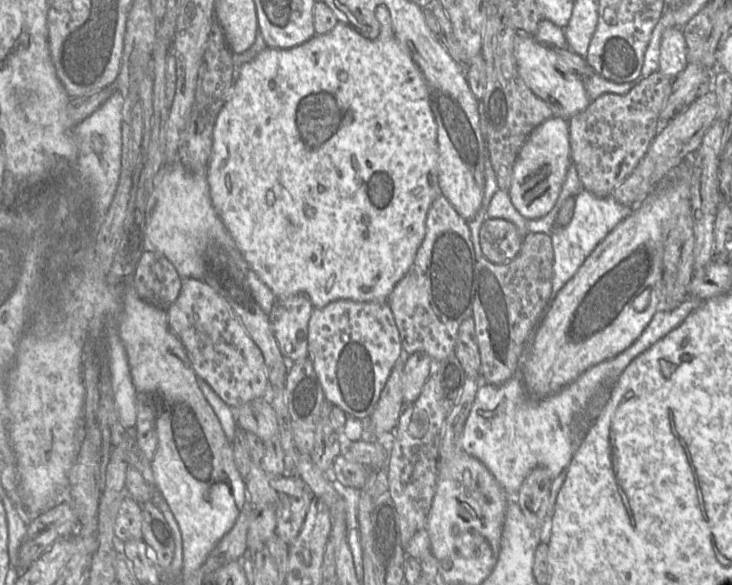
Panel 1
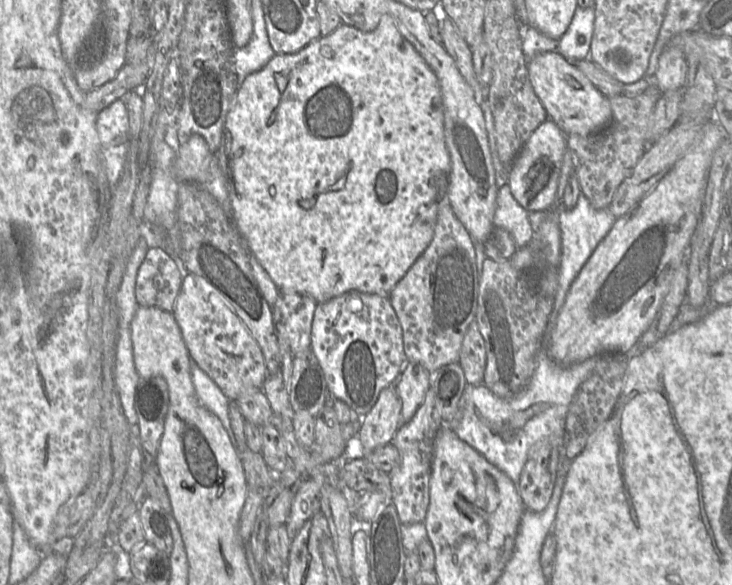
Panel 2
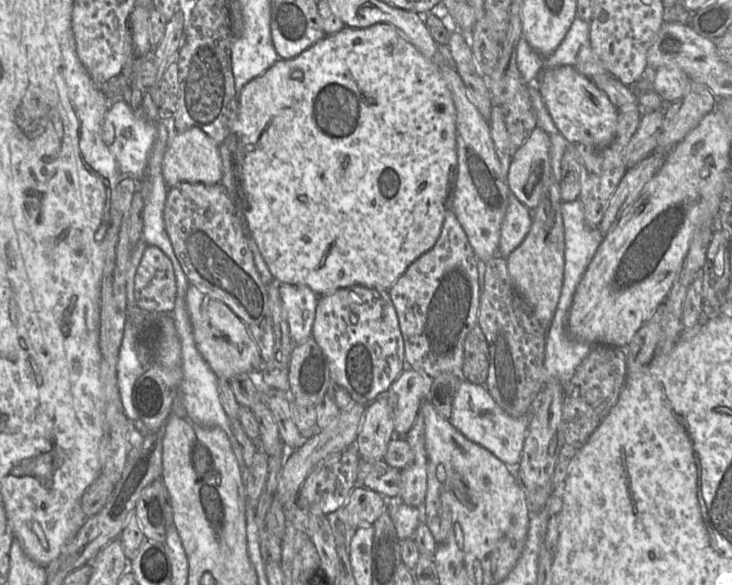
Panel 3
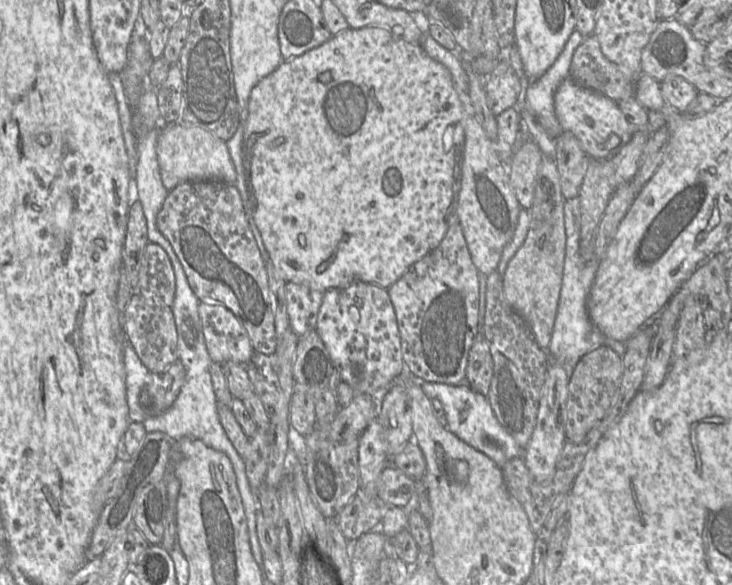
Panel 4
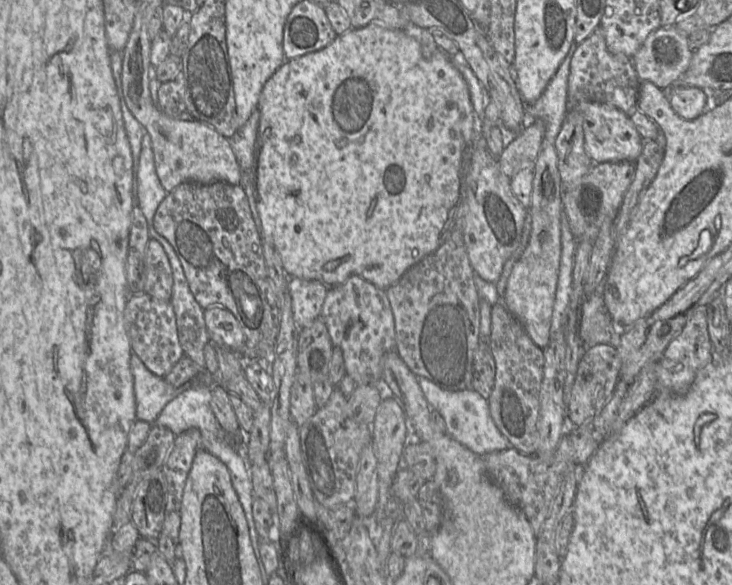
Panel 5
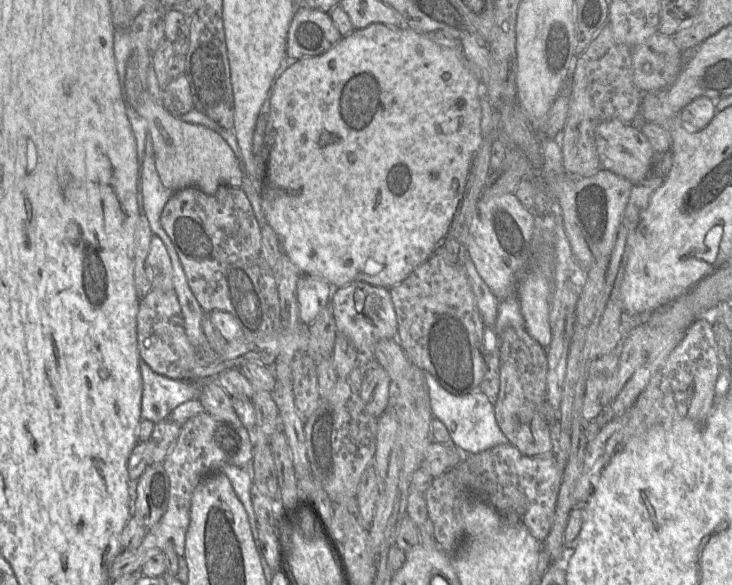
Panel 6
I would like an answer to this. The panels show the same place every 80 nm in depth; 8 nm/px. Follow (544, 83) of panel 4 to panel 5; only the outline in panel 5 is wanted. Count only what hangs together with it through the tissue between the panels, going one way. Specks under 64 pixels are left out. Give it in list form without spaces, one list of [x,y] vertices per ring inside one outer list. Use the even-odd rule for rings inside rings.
[[[576,42],[572,43],[565,59],[538,100],[532,104],[524,102],[527,118],[544,123],[544,138],[547,143],[555,142],[568,114],[568,81],[572,57],[577,46]]]

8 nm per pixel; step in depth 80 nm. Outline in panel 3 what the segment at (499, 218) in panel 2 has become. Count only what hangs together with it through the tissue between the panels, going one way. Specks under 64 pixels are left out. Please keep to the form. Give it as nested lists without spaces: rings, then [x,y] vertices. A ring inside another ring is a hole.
[[[509,193],[508,206],[501,229],[498,255],[507,258],[525,239],[532,225],[530,209],[513,193]]]

